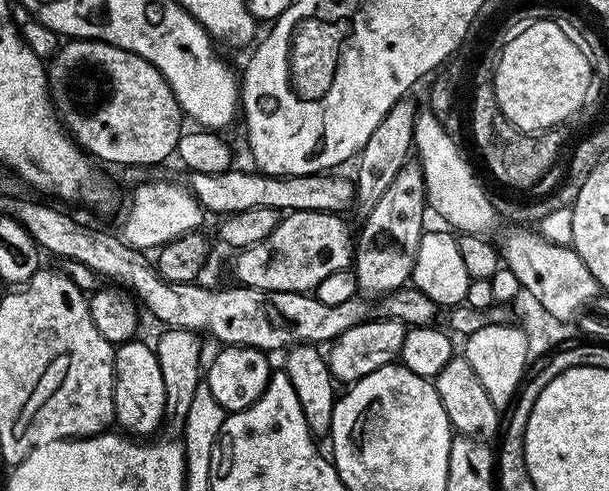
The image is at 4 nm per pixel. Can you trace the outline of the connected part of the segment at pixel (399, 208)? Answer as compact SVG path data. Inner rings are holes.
M409 162L404 165L402 170L398 170L398 178L394 178L394 182L390 182L386 194L382 194L382 199L375 204L374 210L370 210L370 214L362 220L363 228L360 236L358 232L354 246L354 275L357 289L361 293L369 292L369 294L364 294L369 297L381 298L389 292L398 291L411 281L414 258L418 254L418 242L426 231L424 208L426 212L424 171L420 169L419 163Z

